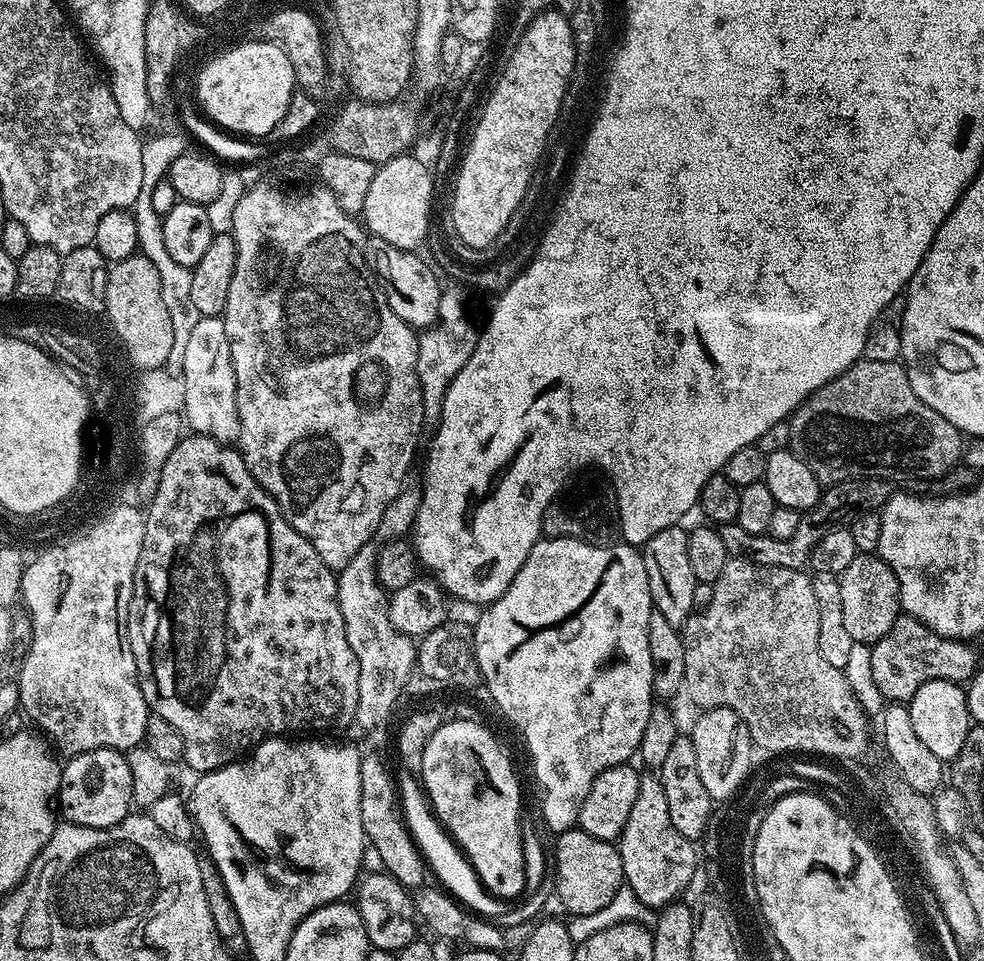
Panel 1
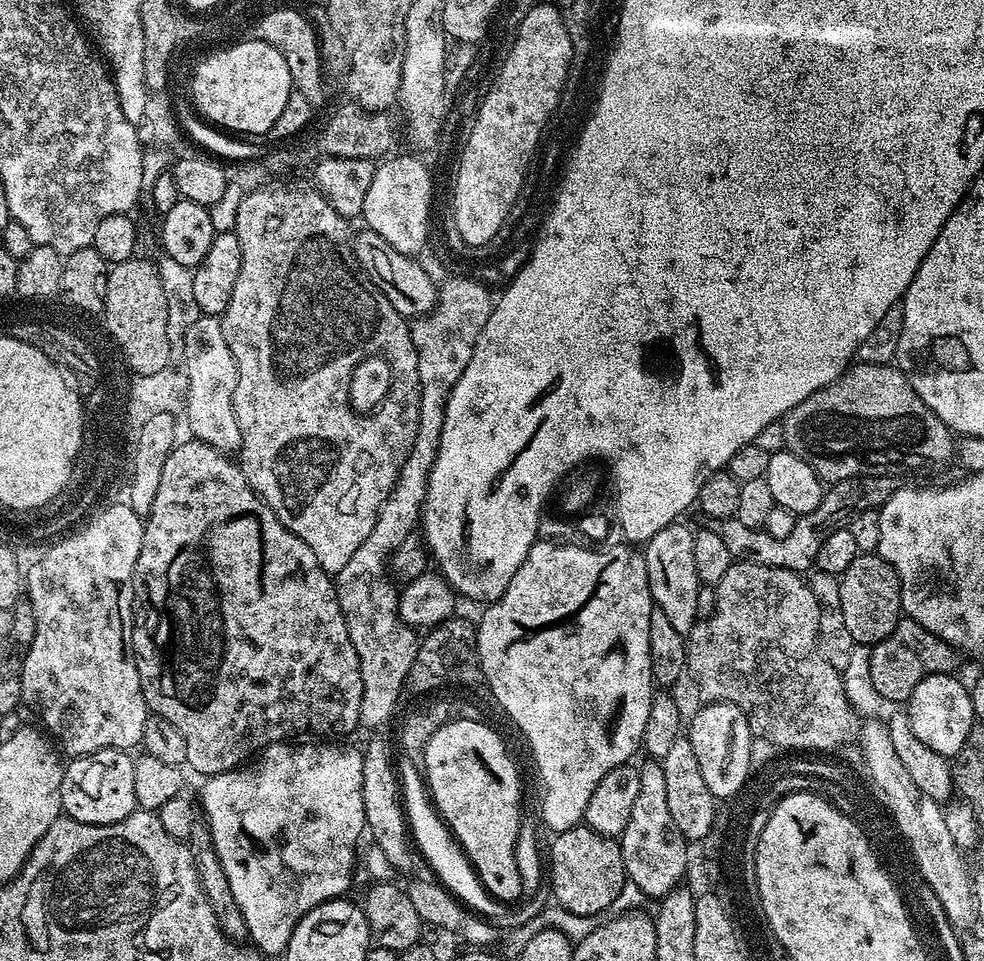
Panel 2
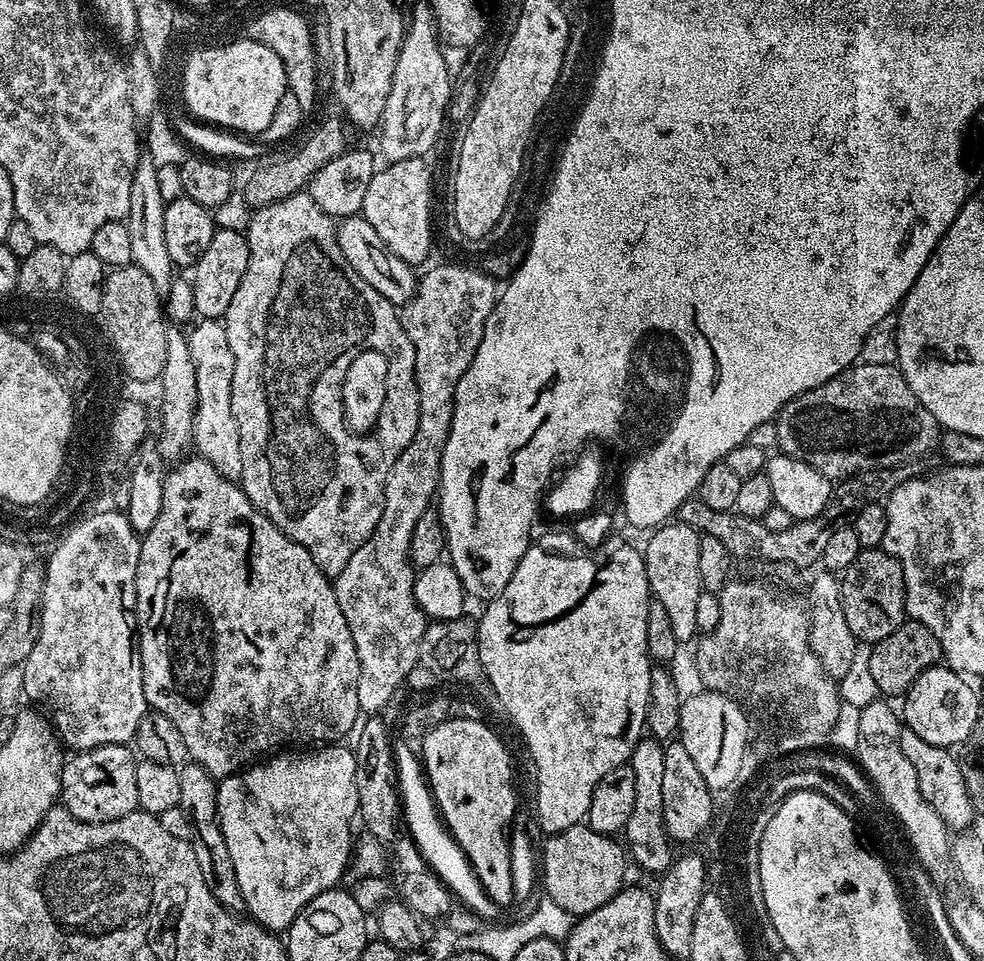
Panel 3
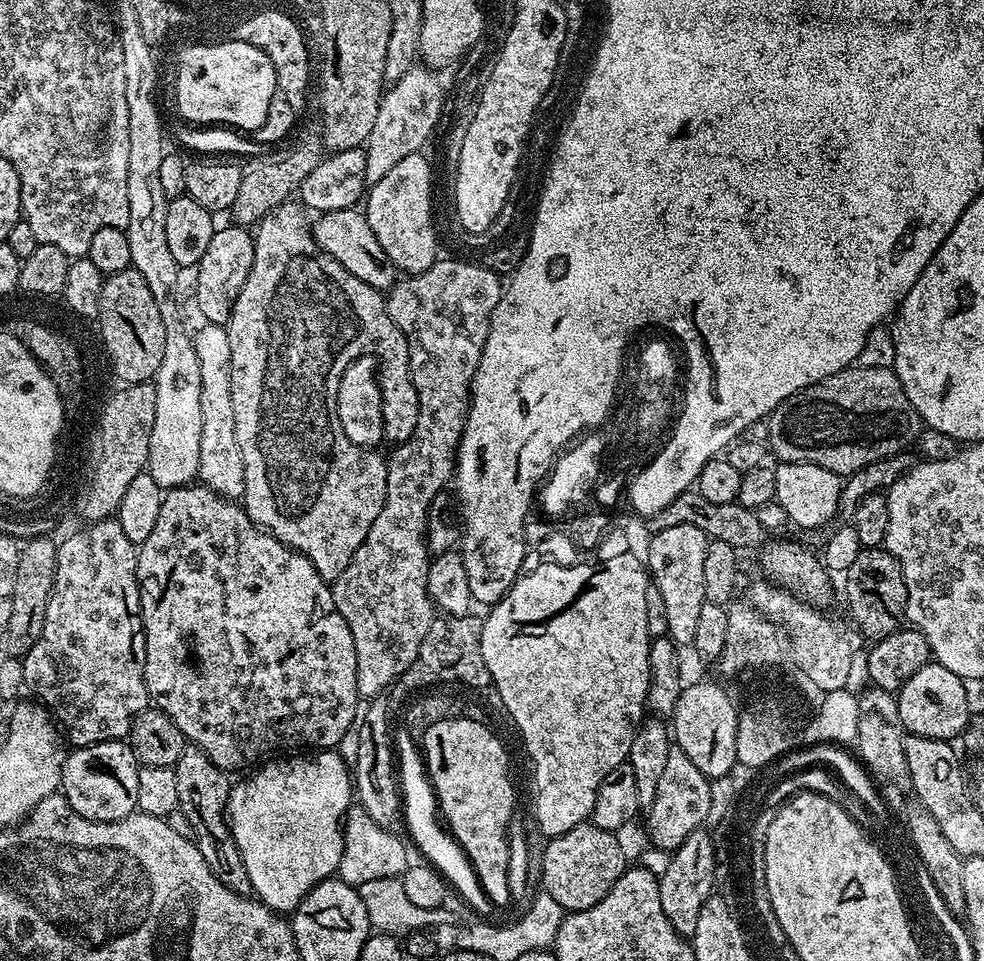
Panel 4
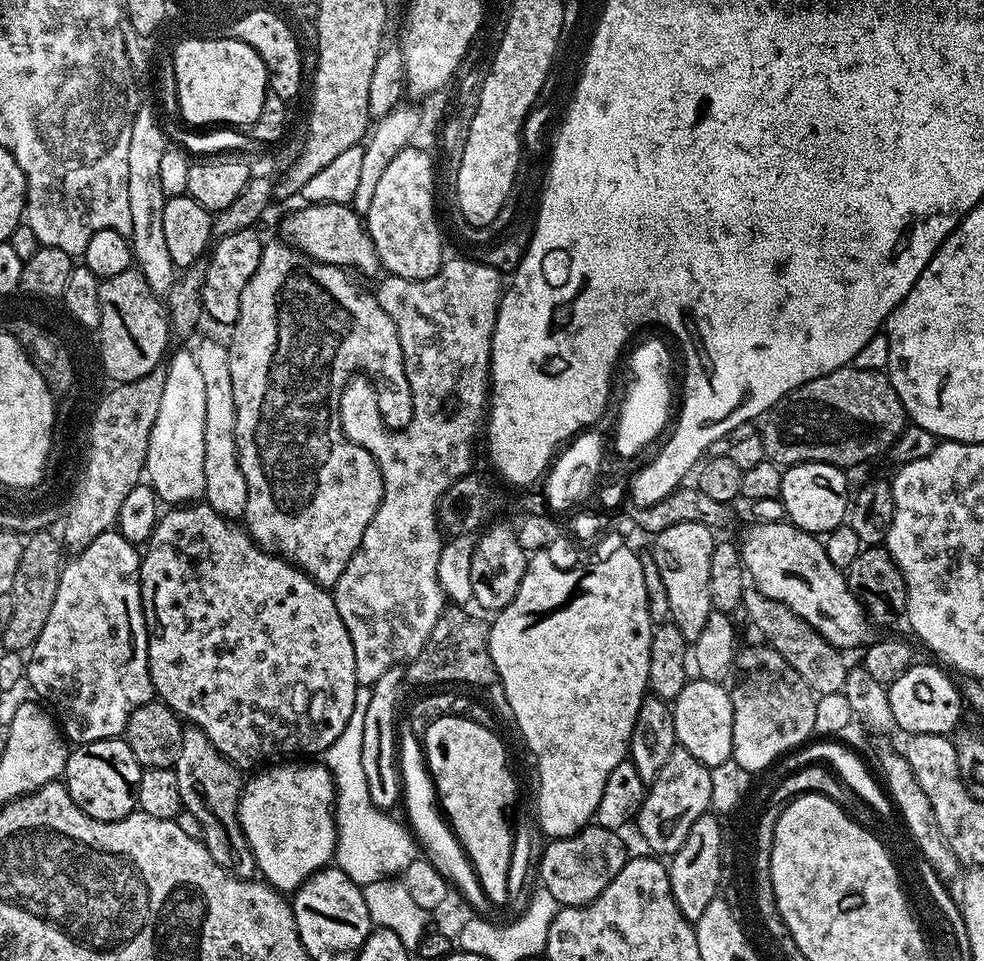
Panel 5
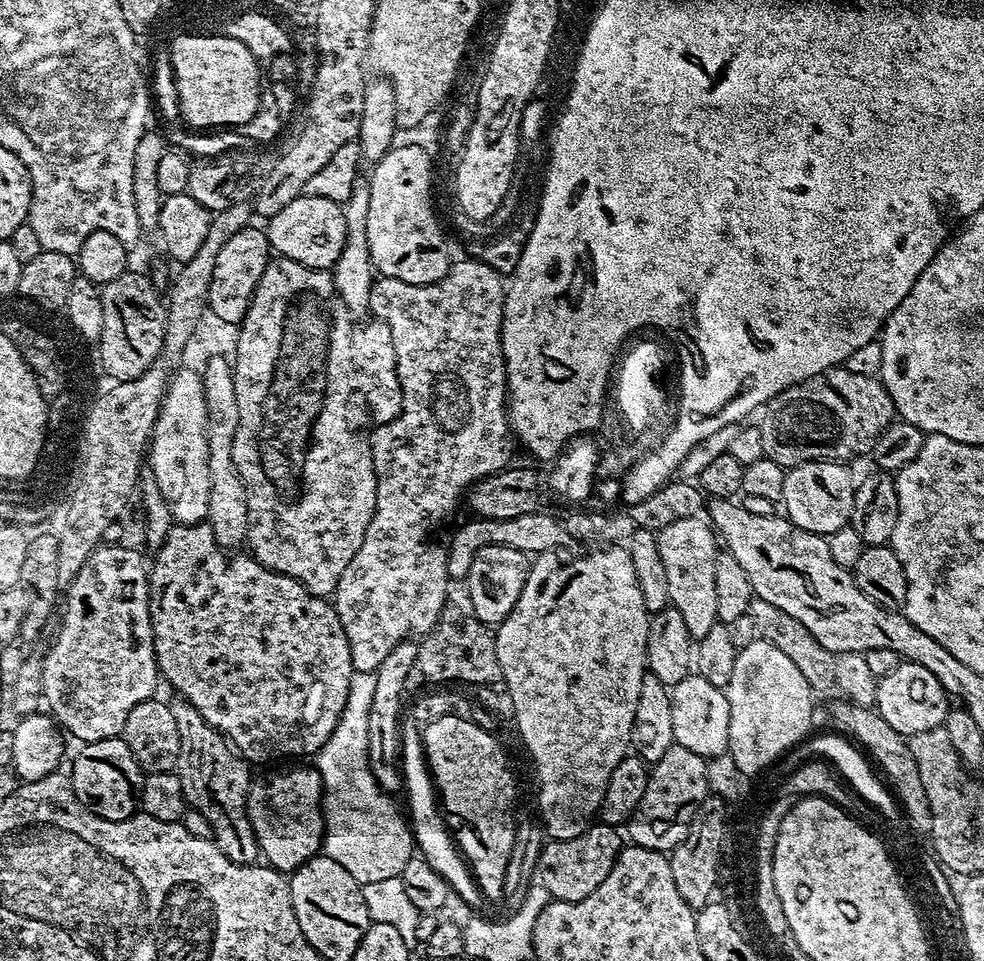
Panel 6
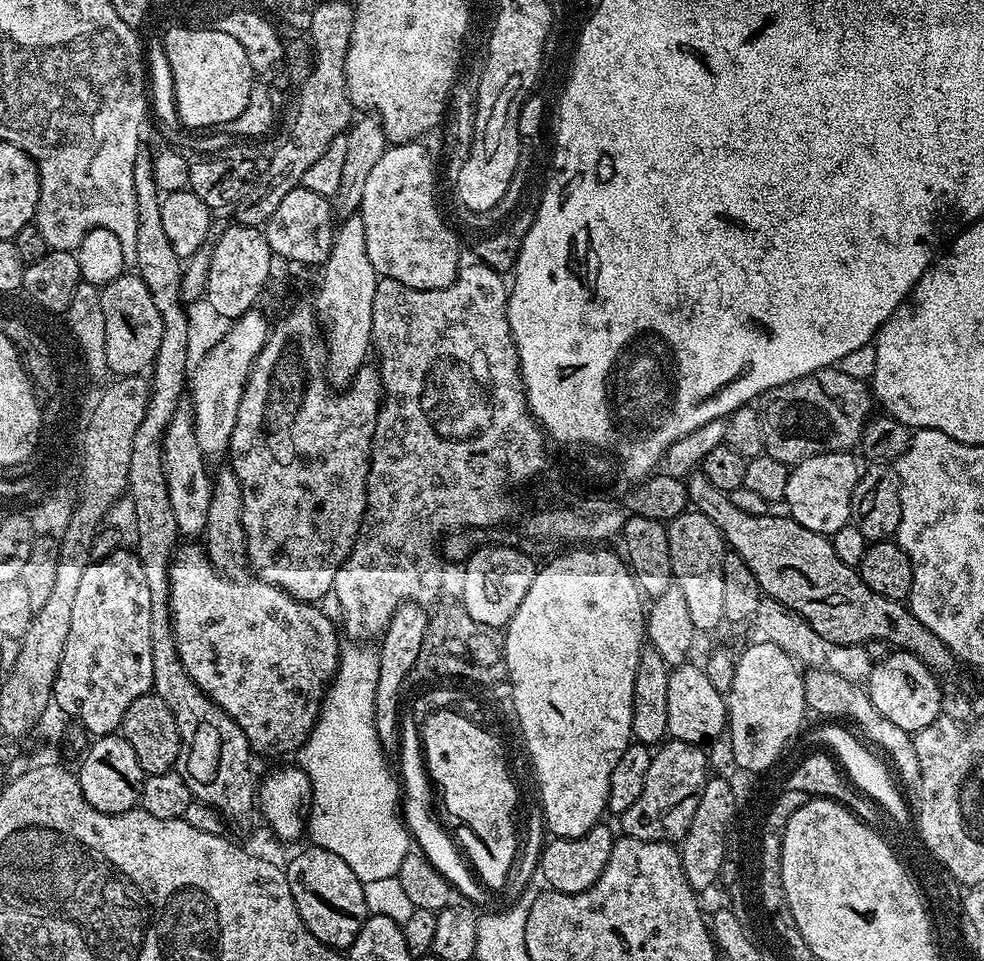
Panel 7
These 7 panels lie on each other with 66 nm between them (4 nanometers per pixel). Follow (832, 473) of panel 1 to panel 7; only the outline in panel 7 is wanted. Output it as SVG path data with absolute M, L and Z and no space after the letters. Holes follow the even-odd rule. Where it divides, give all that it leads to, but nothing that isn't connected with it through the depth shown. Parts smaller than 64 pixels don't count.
M838 366L823 368L792 380L788 384L772 388L763 397L762 403L764 405L759 405L758 411L762 422L762 442L765 453L789 466L801 464L806 458L818 454L855 449L864 432L864 425L868 423L874 412L871 387L858 378L850 378L850 374L842 374Z

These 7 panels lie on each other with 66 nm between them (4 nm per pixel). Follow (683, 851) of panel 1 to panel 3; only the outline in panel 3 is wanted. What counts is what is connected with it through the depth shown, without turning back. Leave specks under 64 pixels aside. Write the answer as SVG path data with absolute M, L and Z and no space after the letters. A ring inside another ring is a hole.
M641 738L634 746L630 761L632 769L634 770L634 806L630 809L630 818L626 822L626 826L622 833L623 839L626 841L627 851L630 853L634 864L634 859L636 859L638 867L645 868L648 872L656 872L655 874L667 872L674 859L674 851L672 852L674 844L668 835L668 831L664 825L664 819L662 818L662 777L664 759L666 759L666 754L664 753L664 744L661 743L661 741L653 740L651 738Z

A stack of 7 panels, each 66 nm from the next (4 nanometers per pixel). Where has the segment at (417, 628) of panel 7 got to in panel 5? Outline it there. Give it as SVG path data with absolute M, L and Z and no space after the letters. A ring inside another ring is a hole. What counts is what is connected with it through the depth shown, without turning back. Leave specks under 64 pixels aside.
M403 667L391 668L382 674L370 685L370 702L366 705L366 722L362 722L362 771L366 773L366 784L370 786L370 798L374 806L385 810L392 810L392 807L402 800L401 771L398 767L398 719L396 720L396 704L401 703L400 687L405 669Z

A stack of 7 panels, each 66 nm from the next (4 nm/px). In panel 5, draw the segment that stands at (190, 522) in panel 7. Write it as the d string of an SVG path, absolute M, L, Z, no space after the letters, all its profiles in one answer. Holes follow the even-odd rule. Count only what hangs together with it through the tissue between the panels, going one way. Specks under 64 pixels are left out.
M189 349L188 351L174 352L175 350L169 355L165 365L166 381L162 388L158 415L154 418L153 429L150 430L150 441L147 442L147 458L144 466L147 483L156 493L157 499L168 506L183 506L199 501L205 490L203 459L205 458L206 444L203 431L206 424L206 389L195 353Z

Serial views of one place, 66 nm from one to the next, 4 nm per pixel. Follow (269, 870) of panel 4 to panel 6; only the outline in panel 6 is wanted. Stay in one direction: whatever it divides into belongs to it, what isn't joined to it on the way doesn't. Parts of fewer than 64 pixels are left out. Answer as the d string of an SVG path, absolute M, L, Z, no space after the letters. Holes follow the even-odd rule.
M315 766L288 768L285 772L272 772L265 780L257 779L248 790L248 817L256 835L260 856L277 872L291 874L311 856L321 851L324 842L324 783Z

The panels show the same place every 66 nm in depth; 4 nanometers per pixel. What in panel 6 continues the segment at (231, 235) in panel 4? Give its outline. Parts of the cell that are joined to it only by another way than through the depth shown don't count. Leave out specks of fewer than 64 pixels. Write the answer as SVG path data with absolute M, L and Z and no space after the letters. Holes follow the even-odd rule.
M249 226L238 230L234 238L229 238L222 250L218 250L218 259L214 262L214 275L210 277L208 308L225 322L236 325L244 323L244 315L252 301L254 290L262 278L270 259L268 233L263 227Z

